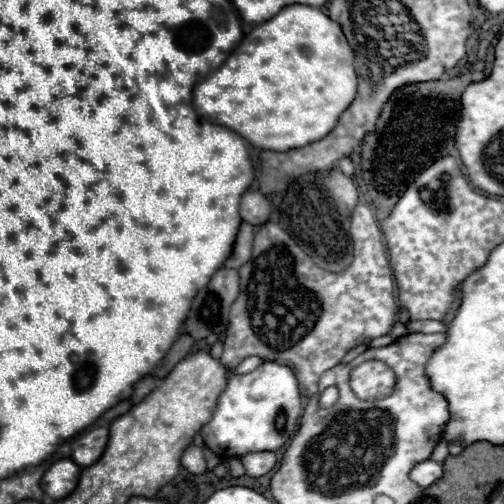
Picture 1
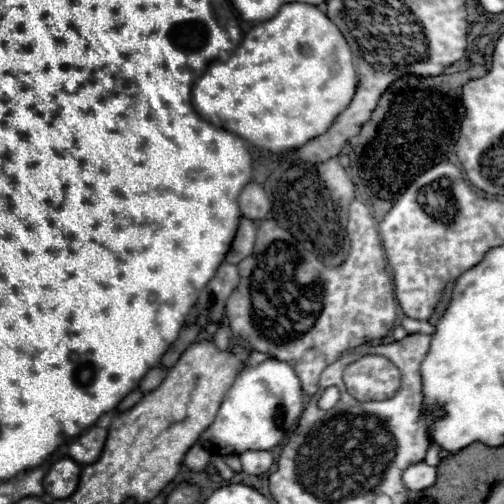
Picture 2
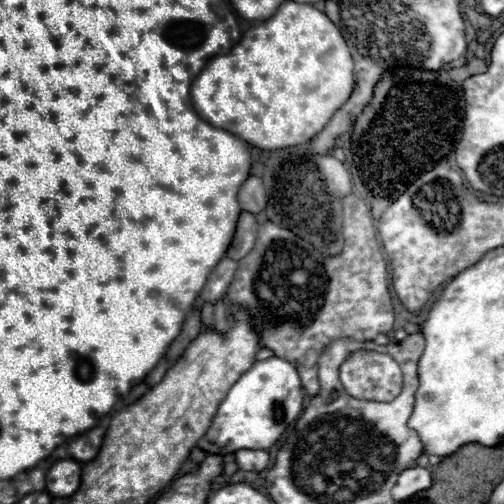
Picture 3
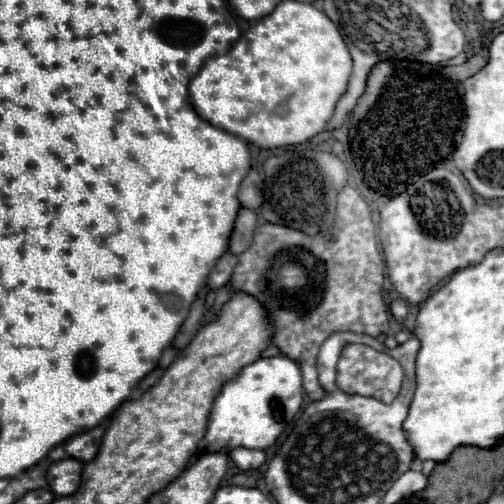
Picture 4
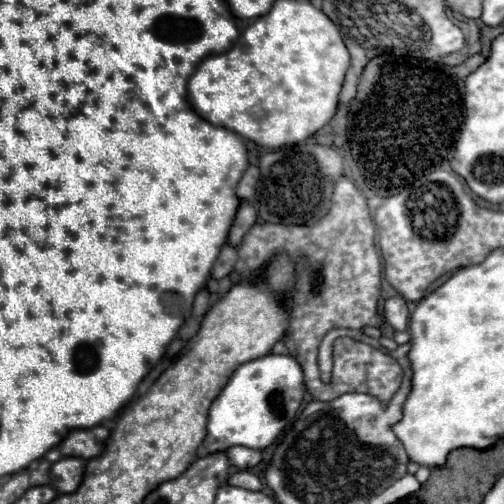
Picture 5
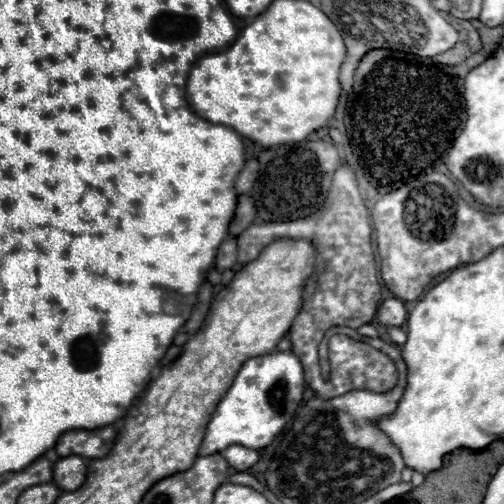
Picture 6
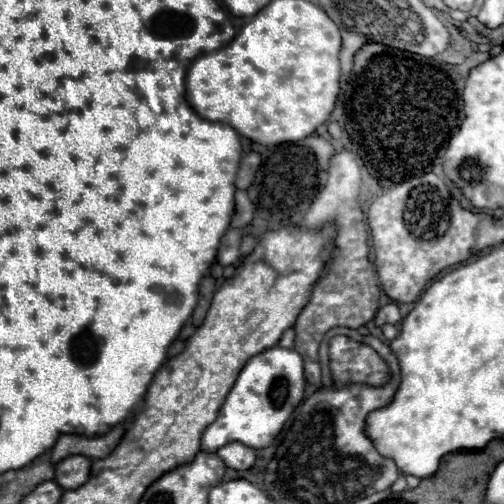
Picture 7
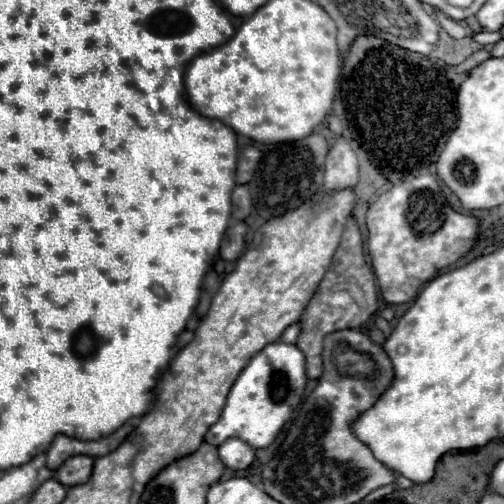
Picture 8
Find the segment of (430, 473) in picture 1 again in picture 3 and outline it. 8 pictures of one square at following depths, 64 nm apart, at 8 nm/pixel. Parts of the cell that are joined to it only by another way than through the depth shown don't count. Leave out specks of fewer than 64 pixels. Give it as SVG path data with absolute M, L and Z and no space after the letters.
M418 466L408 468L408 470L404 470L400 474L396 486L392 488L392 498L396 502L406 500L406 498L414 496L420 490L430 488L430 484L432 484L432 476L430 476L430 470L428 468L418 468Z

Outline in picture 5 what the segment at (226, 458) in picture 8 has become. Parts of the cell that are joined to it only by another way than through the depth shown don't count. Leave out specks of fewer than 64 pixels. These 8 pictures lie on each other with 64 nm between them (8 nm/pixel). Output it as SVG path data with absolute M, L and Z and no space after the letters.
M244 446L228 448L226 456L238 470L250 470L262 460L262 454L258 450L250 450L250 448L244 448Z

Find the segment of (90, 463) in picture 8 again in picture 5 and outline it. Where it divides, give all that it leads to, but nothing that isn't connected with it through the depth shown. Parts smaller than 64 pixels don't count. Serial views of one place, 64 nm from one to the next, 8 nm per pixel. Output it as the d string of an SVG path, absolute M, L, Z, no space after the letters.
M66 456L52 464L50 484L56 488L58 494L68 494L80 486L82 474L84 474L84 460L76 456Z

